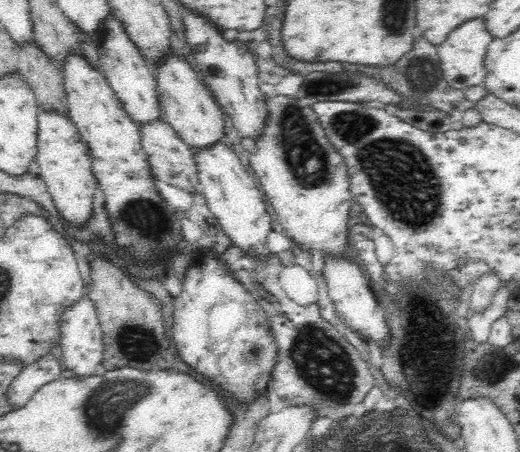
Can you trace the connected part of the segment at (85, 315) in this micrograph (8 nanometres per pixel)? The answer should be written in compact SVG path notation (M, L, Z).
M83 296L76 299L60 313L59 324L59 344L62 349L62 361L64 361L65 369L67 371L72 369L78 375L92 375L94 369L101 371L104 351L103 329L94 301Z

